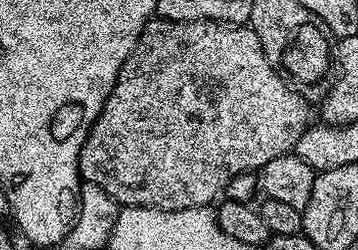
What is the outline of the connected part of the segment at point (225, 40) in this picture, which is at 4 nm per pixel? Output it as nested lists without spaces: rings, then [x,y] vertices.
[[[154,19],[147,23],[147,27],[143,27],[143,35],[139,35],[139,43],[135,43],[135,51],[131,51],[131,55],[127,55],[127,63],[123,63],[123,67],[119,71],[119,75],[115,79],[115,85],[111,87],[111,93],[107,95],[107,101],[103,103],[103,111],[99,115],[99,119],[95,119],[95,123],[91,127],[91,131],[87,135],[87,139],[81,148],[79,155],[79,171],[81,172],[81,180],[85,183],[93,183],[98,185],[111,197],[111,199],[121,207],[138,205],[139,207],[151,207],[152,209],[166,209],[167,211],[175,211],[176,209],[204,209],[212,206],[213,200],[217,196],[224,194],[228,190],[231,179],[235,179],[235,175],[243,173],[251,173],[260,171],[267,163],[271,163],[271,159],[279,159],[279,155],[284,153],[292,153],[296,150],[297,140],[303,135],[303,131],[308,129],[311,124],[309,118],[309,105],[305,102],[304,92],[298,91],[294,86],[290,85],[280,73],[277,73],[271,63],[267,63],[267,55],[263,55],[263,43],[259,43],[259,35],[255,35],[252,27],[245,25],[231,25],[219,21],[167,21],[164,19]]]

